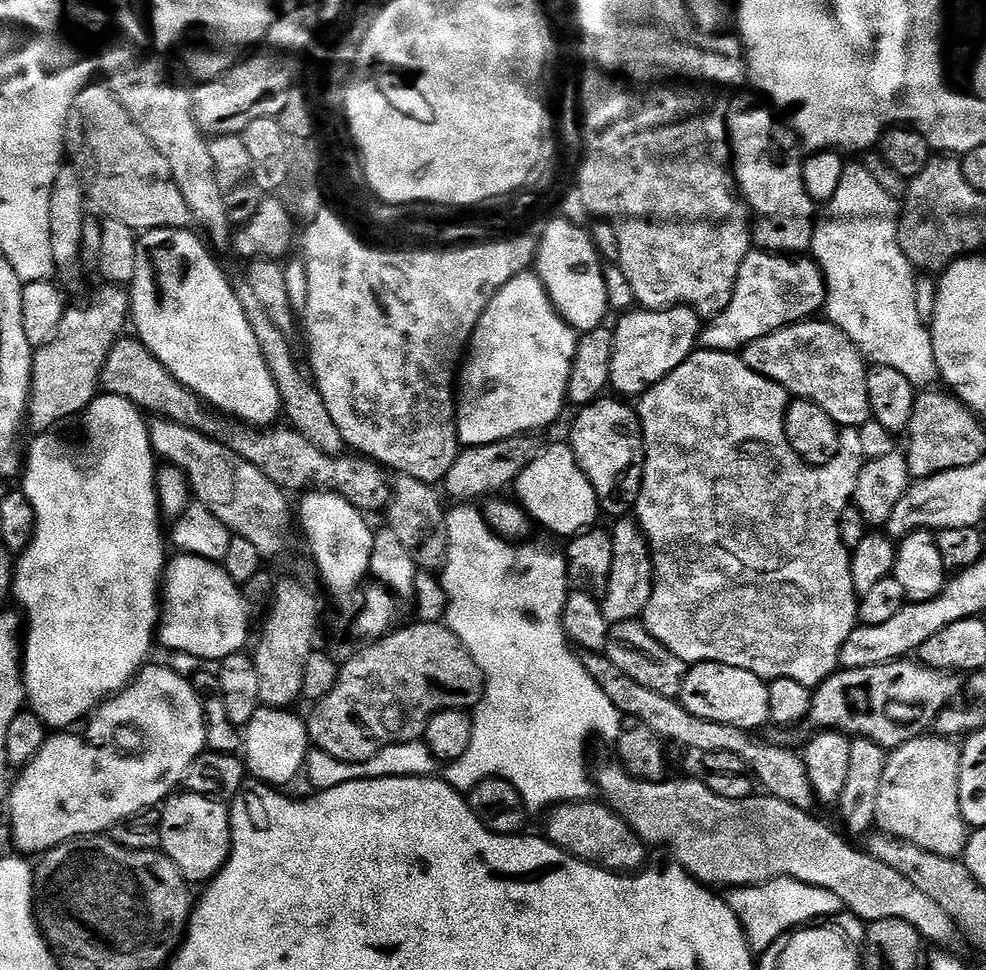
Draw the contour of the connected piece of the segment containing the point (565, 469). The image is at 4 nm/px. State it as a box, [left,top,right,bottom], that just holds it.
[514,442,602,538]

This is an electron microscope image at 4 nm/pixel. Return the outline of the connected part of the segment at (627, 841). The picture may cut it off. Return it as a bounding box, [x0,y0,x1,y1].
[546,802,646,874]

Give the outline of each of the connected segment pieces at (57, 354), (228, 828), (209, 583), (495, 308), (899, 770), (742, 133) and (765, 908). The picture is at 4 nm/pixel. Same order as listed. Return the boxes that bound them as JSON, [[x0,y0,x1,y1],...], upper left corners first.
[[26,283,132,434],[159,790,232,886],[158,554,248,660],[456,270,578,448],[875,734,970,858],[728,94,818,254],[726,876,845,954]]

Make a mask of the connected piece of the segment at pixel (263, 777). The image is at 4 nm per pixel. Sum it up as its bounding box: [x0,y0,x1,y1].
[242,707,310,786]

